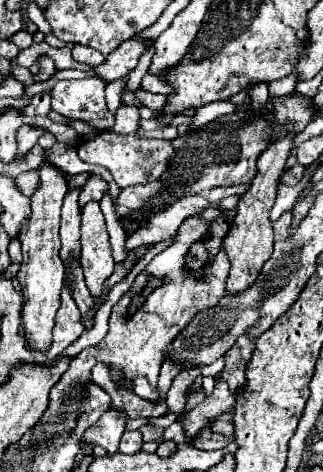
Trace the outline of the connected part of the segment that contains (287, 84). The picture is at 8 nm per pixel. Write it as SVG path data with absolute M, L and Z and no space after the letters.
M290 74L280 80L268 83L268 90L271 96L280 97L292 93L295 90L295 84L299 81L298 74Z

